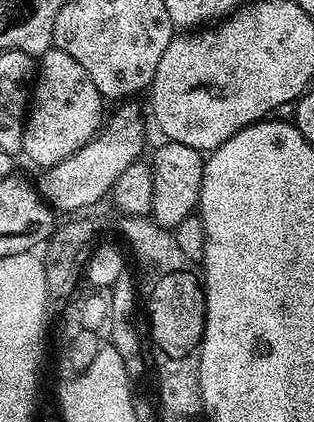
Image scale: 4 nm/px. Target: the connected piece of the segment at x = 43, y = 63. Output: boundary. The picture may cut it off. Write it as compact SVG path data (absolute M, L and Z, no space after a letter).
M55 46L48 49L38 60L35 84L30 92L30 107L24 121L24 151L40 170L54 167L63 159L70 158L80 147L100 131L105 119L106 101L90 82L90 74Z

